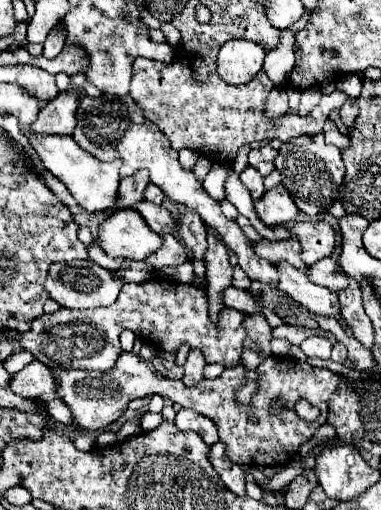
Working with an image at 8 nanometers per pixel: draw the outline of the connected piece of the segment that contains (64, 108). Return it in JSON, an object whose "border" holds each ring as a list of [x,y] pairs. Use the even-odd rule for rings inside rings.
{"border":[[[76,89],[62,91],[54,101],[44,105],[38,113],[38,119],[32,123],[34,133],[42,135],[72,135],[74,131],[74,111],[78,105],[80,93]]]}

